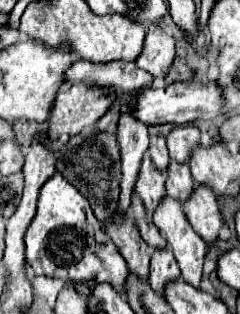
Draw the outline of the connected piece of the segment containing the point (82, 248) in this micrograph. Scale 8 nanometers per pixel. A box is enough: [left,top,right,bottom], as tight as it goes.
[24,175,128,289]

